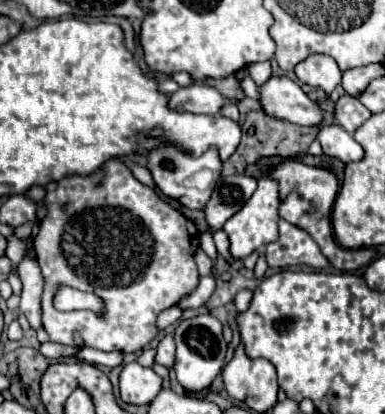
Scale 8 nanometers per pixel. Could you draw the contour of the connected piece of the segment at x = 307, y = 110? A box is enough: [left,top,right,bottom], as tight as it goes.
[259,77,325,127]

